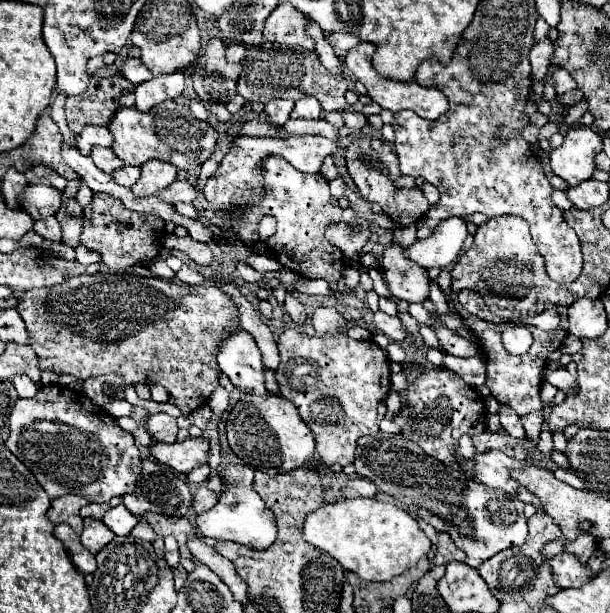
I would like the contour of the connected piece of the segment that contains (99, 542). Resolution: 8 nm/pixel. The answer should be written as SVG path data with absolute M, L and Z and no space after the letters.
M86 519L84 531L82 531L82 545L90 553L98 553L104 545L108 545L114 539L114 533L98 519Z

